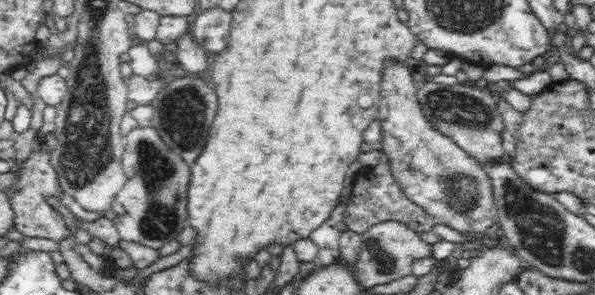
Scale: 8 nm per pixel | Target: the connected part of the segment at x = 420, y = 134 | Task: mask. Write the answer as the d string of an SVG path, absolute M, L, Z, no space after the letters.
M387 57L380 70L380 95L377 119L381 120L381 150L391 163L391 172L397 183L403 187L406 196L443 225L458 231L484 234L496 224L491 181L487 178L484 166L461 150L450 138L439 134L423 116L416 97L419 85L413 82L411 70L398 59Z

